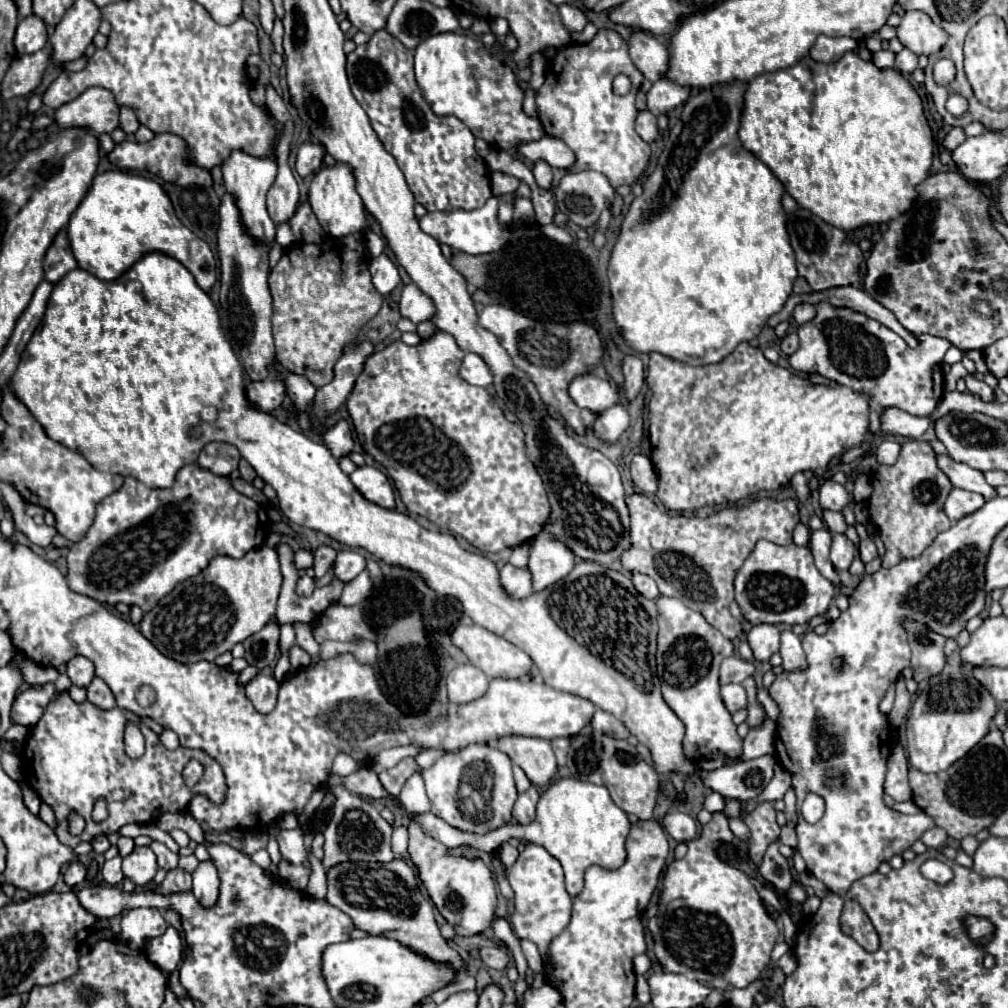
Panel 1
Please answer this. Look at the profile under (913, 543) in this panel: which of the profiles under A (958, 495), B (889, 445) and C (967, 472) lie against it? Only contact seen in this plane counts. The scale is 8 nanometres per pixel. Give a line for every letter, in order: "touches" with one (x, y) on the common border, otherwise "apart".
A: touches (943, 507)
B: touches (896, 460)
C: touches (944, 472)

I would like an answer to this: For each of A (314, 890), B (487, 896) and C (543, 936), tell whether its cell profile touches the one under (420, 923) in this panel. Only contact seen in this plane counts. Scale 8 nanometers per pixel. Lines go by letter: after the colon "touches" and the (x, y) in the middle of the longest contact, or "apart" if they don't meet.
A: touches (326, 882)
B: touches (415, 871)
C: apart

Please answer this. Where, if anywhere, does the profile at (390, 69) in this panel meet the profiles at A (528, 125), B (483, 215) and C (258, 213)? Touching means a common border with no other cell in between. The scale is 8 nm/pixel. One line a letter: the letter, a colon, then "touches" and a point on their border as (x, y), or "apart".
A: touches (430, 105)
B: touches (460, 207)
C: apart

